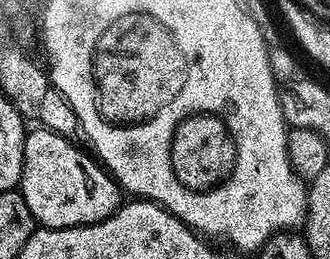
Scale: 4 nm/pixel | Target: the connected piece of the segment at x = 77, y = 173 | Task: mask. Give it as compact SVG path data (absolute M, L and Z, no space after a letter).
M32 129L24 136L24 159L18 189L40 226L70 228L94 224L106 220L106 216L122 205L122 191L116 179L91 153L83 154L75 146L75 141L52 130Z

